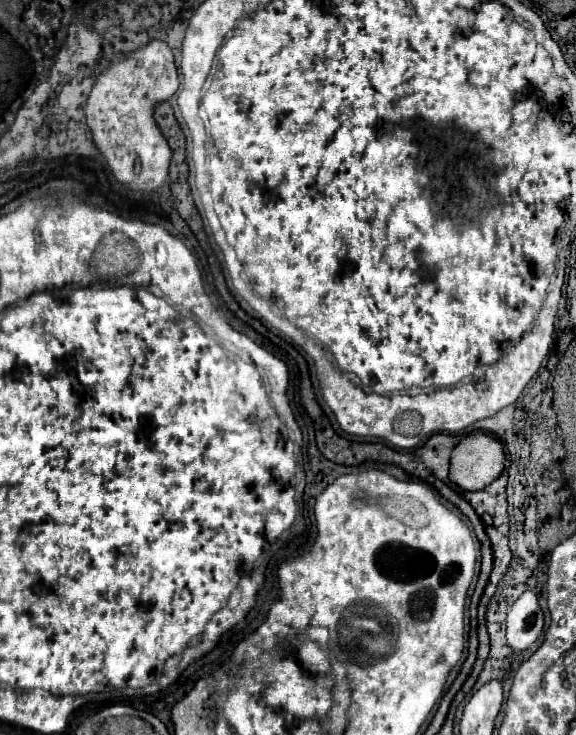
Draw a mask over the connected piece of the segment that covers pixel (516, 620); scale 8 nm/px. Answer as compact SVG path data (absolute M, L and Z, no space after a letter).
M526 590L506 618L506 642L512 650L528 650L544 630L544 614L534 590Z

